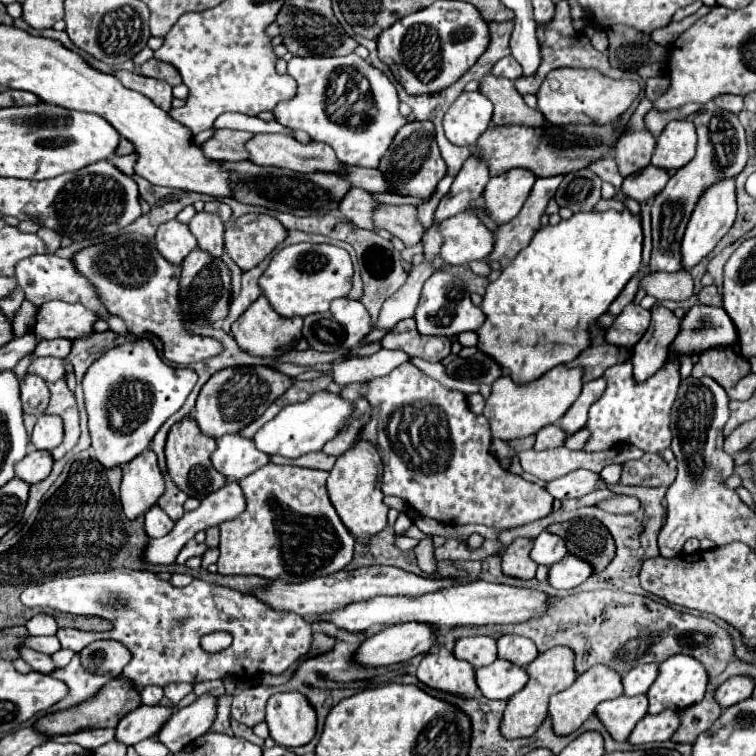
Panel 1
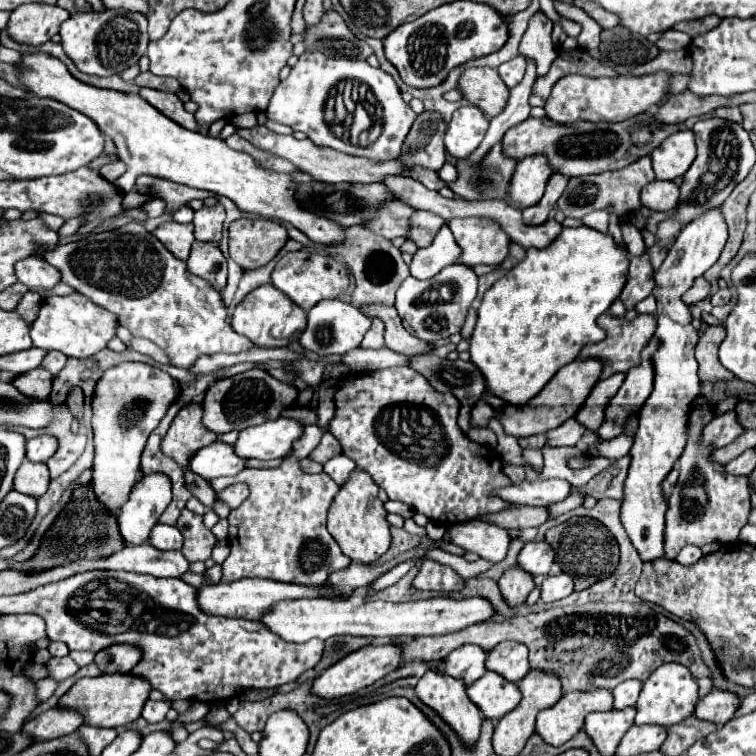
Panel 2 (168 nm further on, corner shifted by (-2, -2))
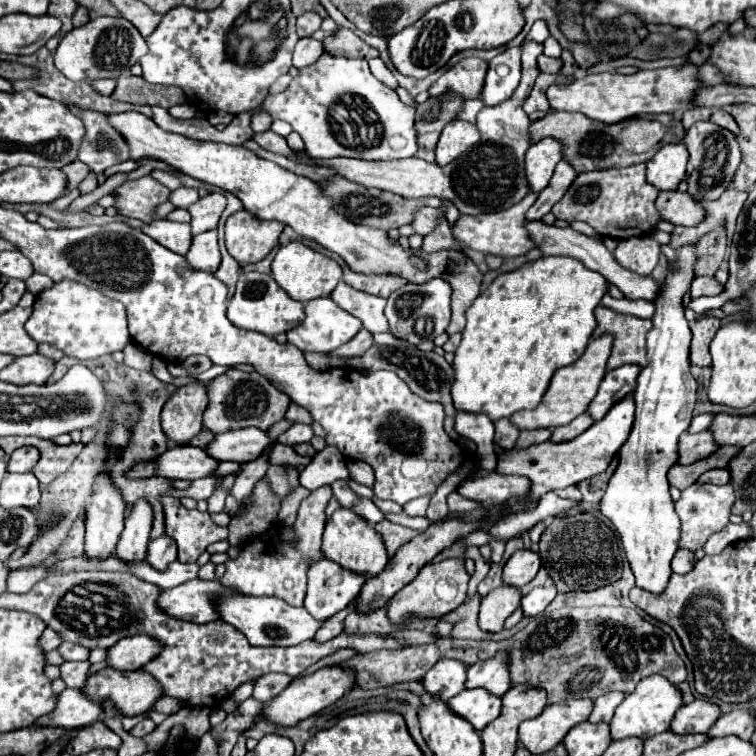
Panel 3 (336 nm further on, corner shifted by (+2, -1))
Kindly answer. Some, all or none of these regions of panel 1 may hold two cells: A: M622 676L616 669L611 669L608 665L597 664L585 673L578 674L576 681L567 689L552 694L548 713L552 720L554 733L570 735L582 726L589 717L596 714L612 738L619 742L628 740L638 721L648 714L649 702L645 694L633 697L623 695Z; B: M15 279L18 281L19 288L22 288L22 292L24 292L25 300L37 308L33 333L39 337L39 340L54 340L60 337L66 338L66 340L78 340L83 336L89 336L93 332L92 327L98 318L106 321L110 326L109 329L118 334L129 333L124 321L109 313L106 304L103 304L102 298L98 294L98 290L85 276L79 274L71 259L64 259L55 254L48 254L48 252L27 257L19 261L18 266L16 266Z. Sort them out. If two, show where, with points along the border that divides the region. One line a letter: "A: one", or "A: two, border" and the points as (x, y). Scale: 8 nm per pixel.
A: two, border (622, 694), (608, 700), (603, 700), (595, 708), (595, 713)
B: two, border (37, 308), (49, 300), (79, 302), (99, 317)

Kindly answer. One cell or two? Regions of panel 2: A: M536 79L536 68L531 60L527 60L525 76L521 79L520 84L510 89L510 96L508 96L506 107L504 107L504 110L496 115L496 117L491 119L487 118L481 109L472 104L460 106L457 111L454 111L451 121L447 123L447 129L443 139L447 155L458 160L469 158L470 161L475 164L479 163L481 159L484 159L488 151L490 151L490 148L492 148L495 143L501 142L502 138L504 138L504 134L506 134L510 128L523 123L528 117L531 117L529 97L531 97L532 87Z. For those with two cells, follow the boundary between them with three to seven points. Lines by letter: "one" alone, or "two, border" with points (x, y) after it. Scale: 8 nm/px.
A: two, border (490, 119), (485, 135), (469, 157)

